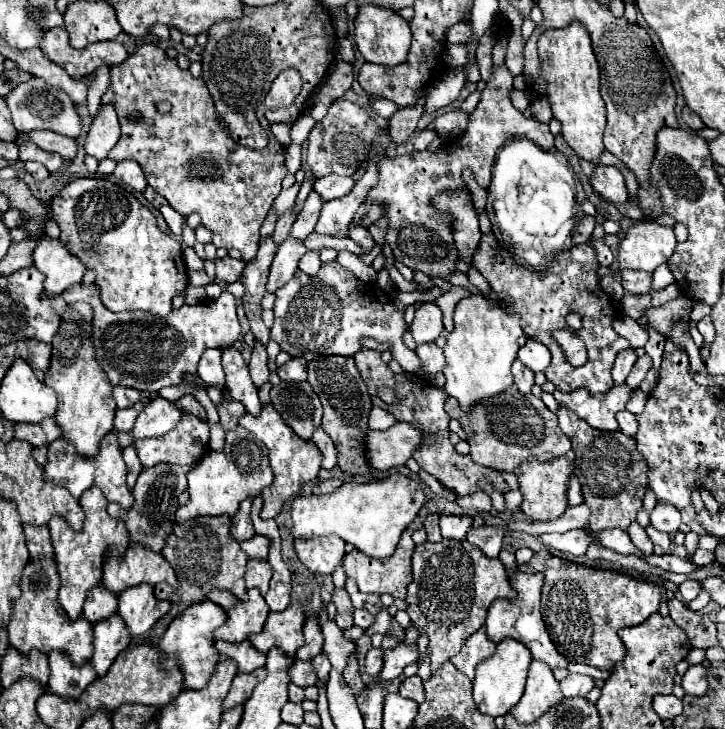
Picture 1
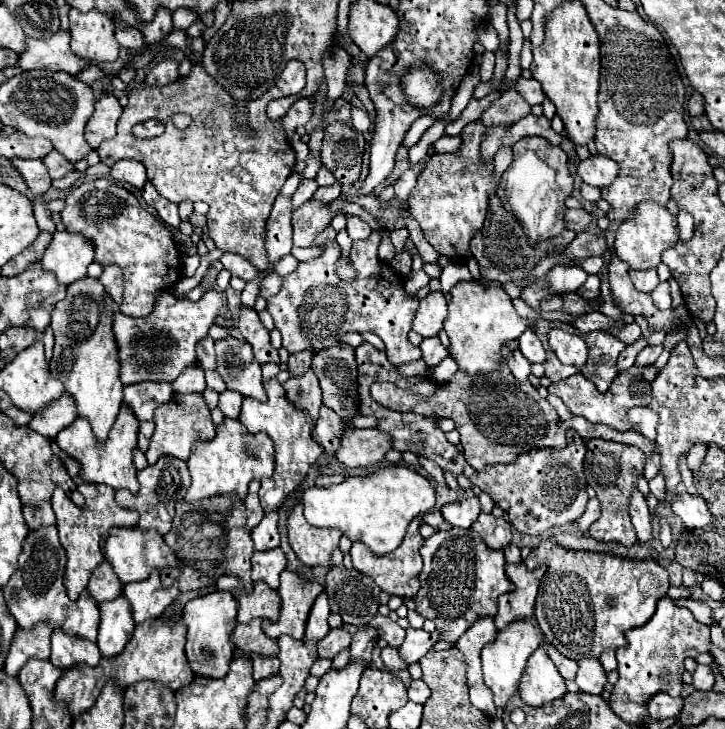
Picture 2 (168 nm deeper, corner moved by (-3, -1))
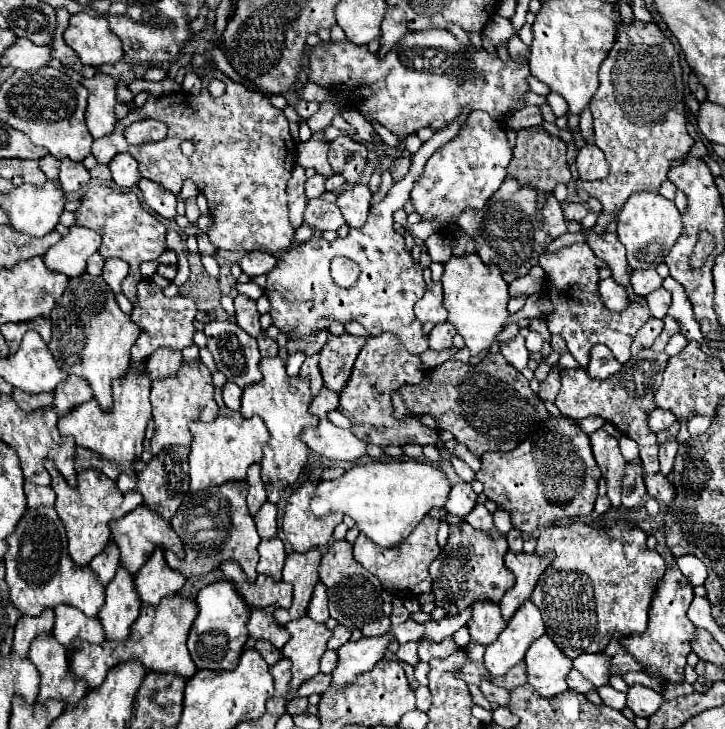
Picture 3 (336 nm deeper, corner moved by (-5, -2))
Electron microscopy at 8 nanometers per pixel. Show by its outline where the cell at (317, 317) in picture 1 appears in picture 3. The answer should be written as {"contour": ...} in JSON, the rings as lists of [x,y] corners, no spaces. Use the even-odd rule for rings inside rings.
{"contour":[[[469,112],[461,114],[449,128],[433,134],[431,140],[427,140],[419,148],[419,152],[413,154],[411,168],[405,178],[393,184],[385,200],[369,212],[369,218],[361,230],[349,228],[349,234],[345,238],[337,238],[333,242],[315,236],[309,242],[297,244],[281,254],[281,262],[277,262],[275,270],[267,274],[265,286],[265,294],[271,302],[269,314],[273,318],[273,324],[281,332],[287,332],[291,338],[301,338],[329,328],[331,320],[341,320],[343,324],[355,320],[363,324],[371,336],[379,336],[383,332],[397,334],[411,354],[419,356],[429,348],[423,326],[413,314],[415,302],[425,292],[425,280],[421,276],[423,270],[407,250],[405,238],[393,230],[393,214],[395,210],[401,210],[403,204],[409,200],[409,192],[421,176],[421,170],[433,150],[449,142],[459,132],[467,116]],[[335,256],[345,256],[359,264],[361,274],[351,288],[341,288],[333,282],[329,274],[329,264]]]}

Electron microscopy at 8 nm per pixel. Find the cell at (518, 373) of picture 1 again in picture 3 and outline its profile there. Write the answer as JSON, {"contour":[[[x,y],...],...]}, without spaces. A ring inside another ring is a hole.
{"contour":[[[517,334],[515,338],[503,342],[499,350],[501,350],[501,354],[505,356],[505,360],[513,364],[515,370],[521,372],[521,370],[527,366],[529,352],[527,352],[527,348],[525,348],[525,338],[523,338],[521,334]]]}

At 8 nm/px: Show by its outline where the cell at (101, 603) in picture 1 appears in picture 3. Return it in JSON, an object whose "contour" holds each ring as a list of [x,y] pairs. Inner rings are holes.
{"contour":[[[111,540],[109,546],[105,546],[105,550],[101,554],[97,554],[97,558],[93,558],[93,562],[89,562],[89,566],[103,584],[109,584],[119,566],[119,558],[121,558],[121,554],[117,554],[117,546],[113,546],[113,540]]]}

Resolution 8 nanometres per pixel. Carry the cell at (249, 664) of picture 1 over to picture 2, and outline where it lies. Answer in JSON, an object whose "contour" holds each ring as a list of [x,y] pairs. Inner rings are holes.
{"contour":[[[251,621],[247,625],[237,625],[233,635],[231,635],[231,641],[237,647],[237,651],[241,651],[243,655],[259,653],[259,655],[275,657],[279,653],[277,641],[263,635],[261,621]]]}

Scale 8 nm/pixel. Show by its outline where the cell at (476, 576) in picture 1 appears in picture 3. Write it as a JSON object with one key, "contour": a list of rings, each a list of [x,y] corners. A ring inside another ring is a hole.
{"contour":[[[459,522],[451,526],[451,536],[447,546],[441,550],[437,560],[431,564],[431,580],[435,606],[447,610],[447,614],[457,614],[463,608],[471,606],[475,600],[491,600],[501,602],[503,594],[515,584],[513,572],[507,570],[503,556],[507,554],[505,536],[493,538],[483,530],[473,530],[467,522]]]}

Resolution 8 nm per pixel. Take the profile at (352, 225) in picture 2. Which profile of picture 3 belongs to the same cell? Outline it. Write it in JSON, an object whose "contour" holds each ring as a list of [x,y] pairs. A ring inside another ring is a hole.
{"contour":[[[353,184],[353,188],[339,192],[335,200],[347,220],[347,226],[351,228],[361,228],[365,224],[369,214],[369,202],[371,190],[367,184]]]}

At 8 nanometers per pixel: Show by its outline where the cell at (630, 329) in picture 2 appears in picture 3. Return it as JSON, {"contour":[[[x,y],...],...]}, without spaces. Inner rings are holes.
{"contour":[[[581,242],[567,246],[555,254],[541,254],[539,266],[545,270],[551,288],[555,288],[555,300],[551,300],[553,310],[545,316],[549,332],[559,334],[569,352],[575,356],[579,366],[589,364],[589,350],[595,344],[605,344],[613,356],[625,364],[631,358],[631,342],[639,328],[651,318],[649,306],[645,300],[641,302],[629,302],[629,306],[623,312],[611,312],[599,294],[599,274],[597,274],[597,258],[593,250]]]}

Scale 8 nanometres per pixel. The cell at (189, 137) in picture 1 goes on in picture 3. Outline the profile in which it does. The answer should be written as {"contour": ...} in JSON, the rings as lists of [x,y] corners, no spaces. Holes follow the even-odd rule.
{"contour":[[[211,70],[203,76],[203,90],[199,96],[185,92],[161,98],[151,96],[143,108],[129,112],[119,120],[113,134],[93,142],[93,156],[101,164],[109,164],[119,152],[129,152],[139,162],[143,178],[161,184],[173,194],[179,194],[183,180],[191,178],[209,200],[209,210],[215,222],[209,230],[209,240],[215,248],[247,252],[265,250],[275,254],[295,244],[295,228],[289,222],[285,192],[293,170],[293,138],[289,134],[289,122],[263,94],[251,92],[243,84],[229,80],[223,72]],[[213,78],[227,84],[221,98],[213,98],[207,90]],[[145,118],[155,118],[169,126],[165,140],[147,146],[127,144],[123,128]],[[183,140],[195,144],[195,152],[189,158],[181,154],[179,144]]]}

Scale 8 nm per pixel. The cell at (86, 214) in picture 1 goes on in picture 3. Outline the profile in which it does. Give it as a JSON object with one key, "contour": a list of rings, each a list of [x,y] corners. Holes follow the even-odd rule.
{"contour":[[[91,186],[85,198],[81,200],[81,208],[75,212],[75,216],[79,226],[91,228],[101,234],[103,244],[99,248],[99,254],[103,258],[117,256],[129,264],[129,274],[123,280],[121,290],[131,302],[135,302],[137,284],[141,280],[139,266],[141,262],[157,260],[167,250],[167,244],[165,244],[167,228],[157,220],[157,216],[153,216],[149,210],[141,206],[139,198],[133,192],[119,192],[119,190],[113,190],[111,186]]]}

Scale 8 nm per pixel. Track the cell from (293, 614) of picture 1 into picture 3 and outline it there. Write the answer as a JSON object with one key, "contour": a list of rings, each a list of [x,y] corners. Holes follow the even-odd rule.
{"contour":[[[317,548],[307,550],[305,554],[301,552],[287,554],[285,568],[283,568],[283,580],[293,584],[293,604],[287,610],[285,608],[275,610],[275,620],[281,626],[307,614],[307,604],[311,600],[315,584],[319,582],[319,572],[317,572],[319,560],[321,560],[321,552]]]}

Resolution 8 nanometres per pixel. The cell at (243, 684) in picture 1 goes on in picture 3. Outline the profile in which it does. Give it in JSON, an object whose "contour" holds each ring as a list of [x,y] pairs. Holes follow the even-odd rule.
{"contour":[[[257,640],[257,642],[255,642],[255,650],[263,656],[263,660],[265,660],[269,666],[273,666],[273,664],[281,658],[281,652],[279,652],[271,642],[265,642],[265,640]]]}

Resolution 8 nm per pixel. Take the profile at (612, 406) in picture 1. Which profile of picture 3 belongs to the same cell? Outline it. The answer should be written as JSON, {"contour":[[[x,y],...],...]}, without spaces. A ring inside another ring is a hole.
{"contour":[[[651,348],[641,350],[637,356],[633,356],[617,374],[611,374],[605,380],[589,378],[585,368],[567,368],[561,370],[561,388],[555,398],[555,406],[561,410],[561,414],[569,418],[587,418],[587,416],[601,416],[607,422],[611,422],[615,428],[619,428],[621,434],[635,440],[639,444],[641,462],[643,462],[643,474],[655,474],[659,472],[659,460],[657,460],[657,434],[649,430],[649,412],[655,410],[653,396],[663,380],[663,370],[667,366],[669,356],[665,352],[653,352]]]}

